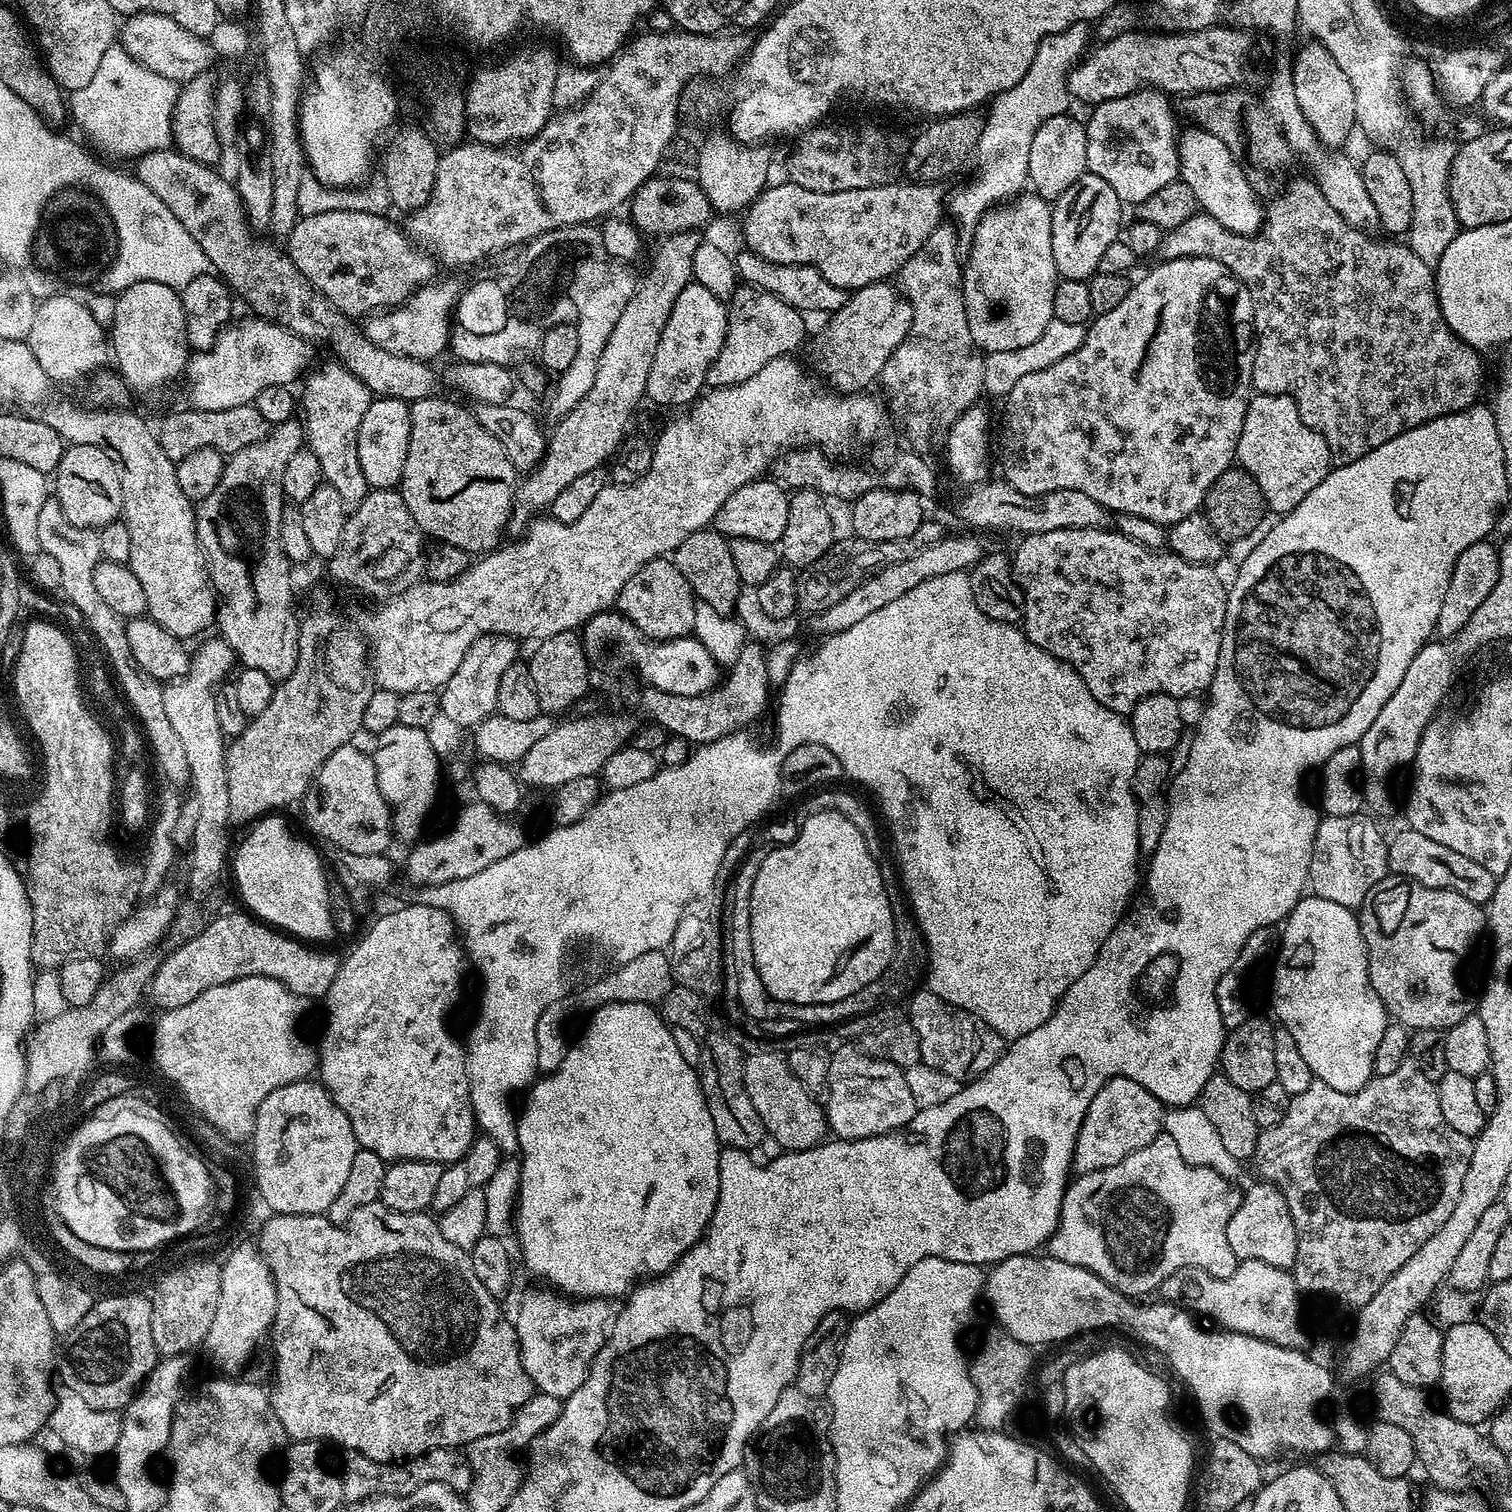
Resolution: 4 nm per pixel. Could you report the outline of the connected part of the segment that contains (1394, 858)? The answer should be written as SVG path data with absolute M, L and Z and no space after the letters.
M1403 830L1396 837L1388 840L1388 871L1393 876L1405 876L1414 882L1422 882L1422 886L1445 888L1460 892L1462 898L1470 898L1470 902L1484 906L1494 894L1497 876L1490 874L1479 862L1474 862L1450 846L1441 846L1426 838L1426 834L1418 834L1411 830Z

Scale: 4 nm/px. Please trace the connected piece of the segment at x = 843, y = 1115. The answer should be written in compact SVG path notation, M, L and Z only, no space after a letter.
M844 1044L836 1053L833 1051L828 1061L826 1097L831 1135L842 1140L861 1140L907 1128L918 1109L904 1074L905 1069L870 1057L856 1046Z

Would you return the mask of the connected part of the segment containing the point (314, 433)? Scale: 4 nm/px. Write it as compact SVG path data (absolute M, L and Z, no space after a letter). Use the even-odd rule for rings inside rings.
M331 363L324 364L321 368L313 367L303 377L304 389L298 392L298 404L302 412L304 408L302 423L306 446L312 451L314 458L318 458L318 466L322 466L323 483L334 486L334 490L338 490L338 495L342 498L342 506L351 510L370 491L366 474L362 474L362 464L358 462L356 443L358 426L362 426L362 414L366 414L372 404L374 393L353 372L346 370L343 364Z

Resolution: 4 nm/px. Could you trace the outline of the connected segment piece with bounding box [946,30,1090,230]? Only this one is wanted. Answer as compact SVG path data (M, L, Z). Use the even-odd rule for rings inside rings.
M1069 30L1059 32L1058 34L1050 34L1038 46L1038 54L1034 54L1034 62L1030 62L1030 70L1026 70L1026 74L1022 74L1022 78L1014 86L1010 86L1010 90L1000 92L992 97L987 105L988 112L984 116L984 125L982 126L982 134L976 143L976 151L974 153L974 165L976 164L976 173L973 174L972 180L968 180L956 193L951 193L950 199L947 201L947 211L952 211L951 219L955 221L961 229L975 229L976 223L994 207L997 207L1023 193L1028 184L1028 163L1030 162L1030 142L1034 138L1034 134L1038 130L1038 126L1042 126L1042 122L1046 122L1046 118L1051 116L1063 116L1069 111L1068 100L1070 101L1070 93L1068 91L1068 74L1072 70L1073 64L1084 55L1089 47L1090 41L1084 30Z

